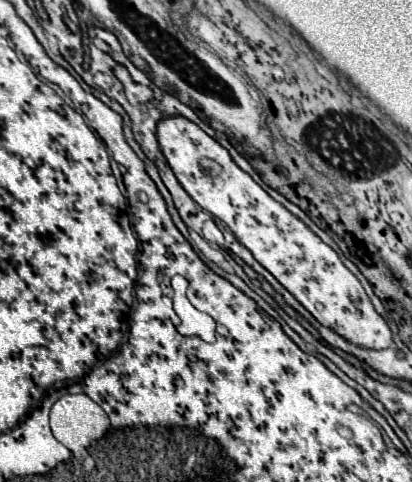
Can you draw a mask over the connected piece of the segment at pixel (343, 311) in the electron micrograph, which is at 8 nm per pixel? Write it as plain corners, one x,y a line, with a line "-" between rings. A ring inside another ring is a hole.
166,116
158,122
156,138
174,176
182,188
204,210
218,216
254,258
326,328
340,334
350,344
384,350
392,342
392,332
374,310
360,280
342,264
340,256
324,244
298,216
268,196
252,176
236,166
228,150
210,138
200,126
182,116

